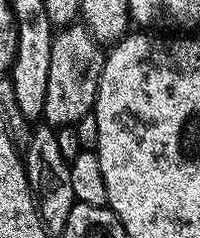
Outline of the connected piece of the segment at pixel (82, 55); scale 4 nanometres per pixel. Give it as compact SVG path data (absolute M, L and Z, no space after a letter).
M72 22L52 35L49 50L49 86L45 86L42 119L51 126L75 126L93 112L105 52L86 23Z

